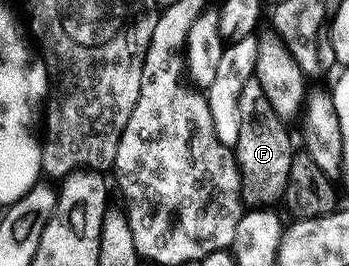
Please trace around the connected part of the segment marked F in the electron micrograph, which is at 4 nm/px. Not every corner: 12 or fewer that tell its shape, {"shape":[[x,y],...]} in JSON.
{"shape":[[261,84],[241,88],[233,148],[243,201],[271,208],[287,192],[288,123]]}

